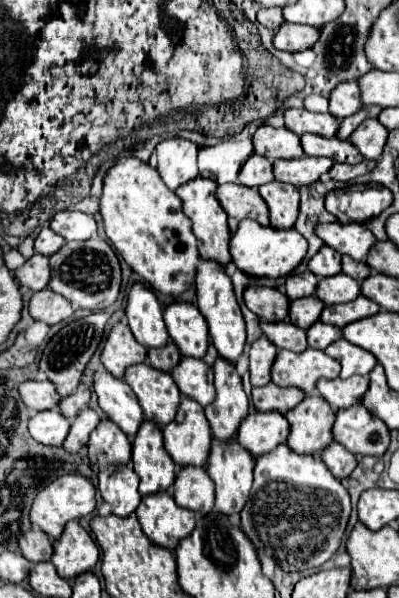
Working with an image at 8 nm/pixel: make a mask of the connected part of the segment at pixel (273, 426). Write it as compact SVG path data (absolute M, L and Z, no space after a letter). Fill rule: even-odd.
M250 411L244 421L238 427L236 439L242 447L246 447L254 457L272 451L278 443L286 443L286 435L288 435L288 423L284 419L284 415L280 411Z

